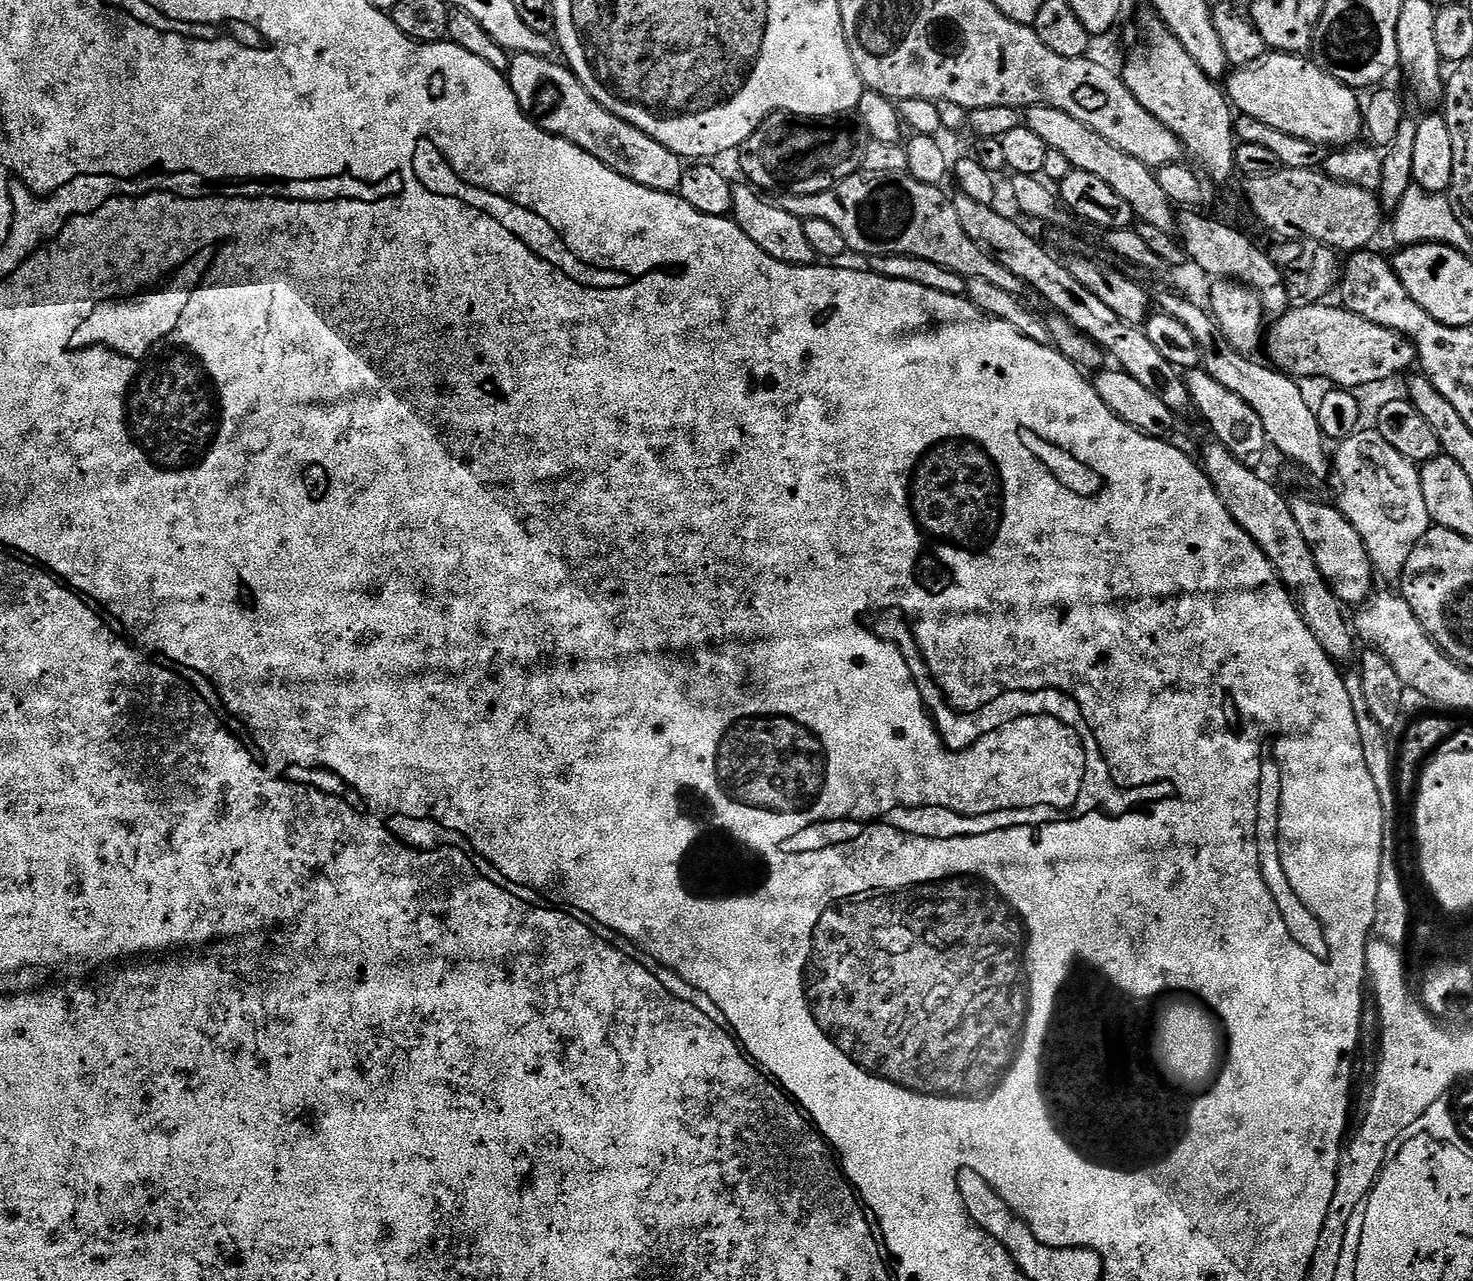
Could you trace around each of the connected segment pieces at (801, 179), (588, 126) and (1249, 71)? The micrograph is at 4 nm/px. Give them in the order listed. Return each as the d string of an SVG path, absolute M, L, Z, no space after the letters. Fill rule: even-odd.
M771 112L754 130L746 145L764 172L789 184L796 192L835 189L848 176L864 168L870 139L859 119L838 116L801 116L794 112Z
M562 72L562 84L564 84L564 90L560 92L566 100L564 100L564 112L560 116L557 132L554 122L547 125L546 122L541 122L540 127L545 128L547 132L555 132L558 136L567 136L569 140L581 146L617 156L624 163L623 175L635 184L645 184L647 188L656 188L659 192L676 192L679 189L686 167L679 153L658 142L650 133L617 116L607 103L600 101L599 104L592 97L593 89L577 78L573 72L571 74Z
M1276 50L1252 64L1237 67L1227 77L1229 80L1228 84L1226 83L1226 92L1231 103L1245 116L1253 116L1255 120L1261 120L1263 124L1269 124L1271 128L1297 136L1298 139L1313 140L1318 146L1355 145L1359 141L1356 139L1360 132L1362 136L1362 104L1356 101L1357 93L1349 88L1343 79L1336 77L1335 80L1330 73L1323 72L1314 61L1307 60L1308 58L1304 54Z

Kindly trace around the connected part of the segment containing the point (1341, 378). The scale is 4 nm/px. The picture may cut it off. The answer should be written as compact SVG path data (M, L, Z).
M1338 304L1295 305L1273 320L1276 321L1271 321L1266 332L1268 360L1294 378L1326 378L1331 385L1358 390L1360 386L1390 379L1414 366L1419 357L1409 337L1378 326Z

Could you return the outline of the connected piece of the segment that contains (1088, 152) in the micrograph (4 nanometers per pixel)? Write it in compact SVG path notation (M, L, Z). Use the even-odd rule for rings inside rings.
M1037 104L1027 109L1026 124L1046 141L1049 148L1057 148L1065 152L1076 168L1097 172L1103 180L1110 182L1110 186L1114 186L1114 190L1118 190L1118 194L1122 194L1122 198L1126 198L1137 213L1152 211L1156 216L1162 215L1164 207L1169 207L1170 201L1162 190L1157 173L1140 158L1109 141L1103 133L1096 131L1087 119L1079 115L1071 116L1068 112L1071 111L1060 106Z

